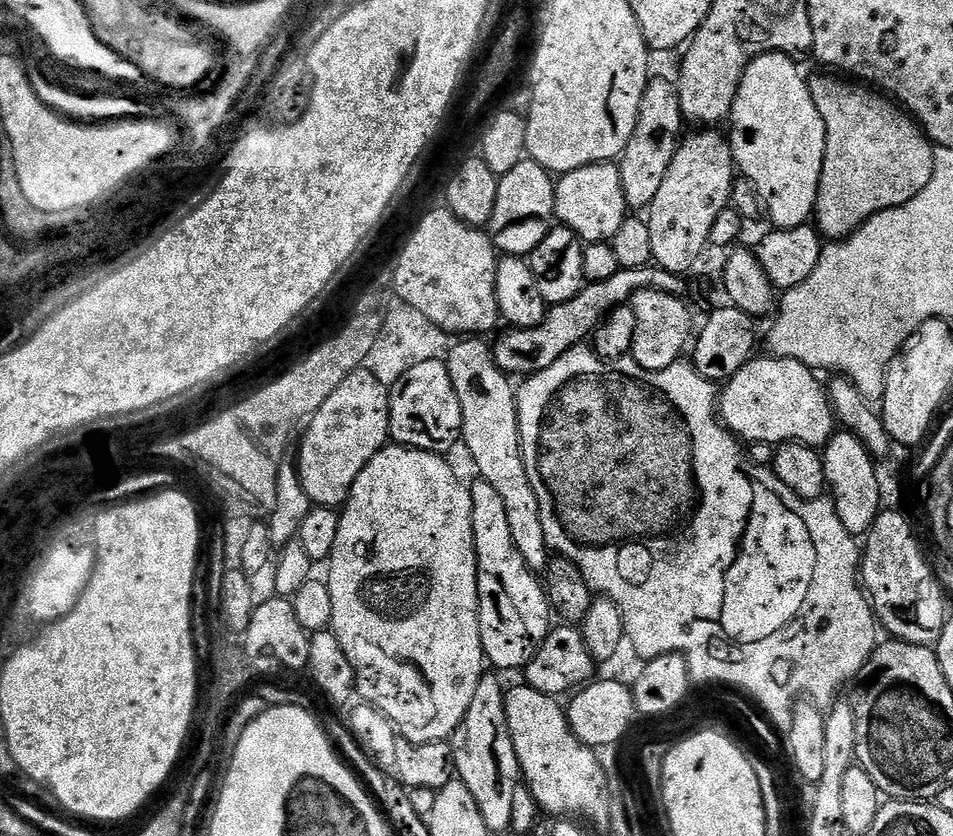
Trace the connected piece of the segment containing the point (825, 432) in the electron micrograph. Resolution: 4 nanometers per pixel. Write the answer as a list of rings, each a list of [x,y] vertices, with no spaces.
[[[760,354],[748,361],[738,374],[734,374],[719,389],[718,416],[725,428],[741,441],[753,440],[756,444],[805,444],[817,450],[832,439],[838,421],[832,414],[832,403],[828,401],[825,385],[815,371],[797,360],[783,360],[780,356]]]

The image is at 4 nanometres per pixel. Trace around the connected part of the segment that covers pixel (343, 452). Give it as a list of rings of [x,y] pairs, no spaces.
[[[361,366],[350,374],[346,374],[346,378],[342,378],[338,390],[334,390],[334,394],[330,394],[330,398],[326,398],[326,402],[322,402],[322,406],[318,406],[318,410],[312,413],[307,421],[308,429],[305,430],[304,437],[300,440],[298,471],[302,490],[306,490],[313,505],[343,506],[347,504],[350,490],[354,486],[358,474],[362,474],[366,462],[370,462],[370,458],[374,458],[374,454],[378,454],[389,443],[389,391],[389,385],[380,382],[371,373],[371,370]]]

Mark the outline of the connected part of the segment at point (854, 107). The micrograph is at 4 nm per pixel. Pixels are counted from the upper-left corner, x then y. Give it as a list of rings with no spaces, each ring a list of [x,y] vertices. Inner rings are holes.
[[[836,74],[824,75],[828,76],[808,80],[814,106],[818,106],[818,114],[822,114],[822,122],[826,126],[826,154],[822,162],[814,224],[821,237],[833,241],[842,240],[858,230],[874,214],[902,206],[910,202],[910,198],[922,194],[922,190],[926,190],[926,182],[930,182],[934,174],[934,145],[925,136],[924,129],[887,95],[877,94],[868,86],[845,82]]]

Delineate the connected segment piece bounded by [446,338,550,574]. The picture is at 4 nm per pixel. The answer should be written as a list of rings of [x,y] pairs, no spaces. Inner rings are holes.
[[[460,338],[451,345],[446,357],[448,365],[448,373],[450,374],[450,382],[454,384],[454,394],[458,394],[458,402],[462,406],[462,444],[468,447],[468,456],[476,463],[479,479],[490,482],[490,486],[494,486],[494,490],[498,490],[498,494],[502,494],[502,503],[506,505],[506,523],[510,525],[510,538],[514,538],[514,546],[518,550],[518,554],[522,554],[522,558],[526,562],[526,566],[531,568],[533,572],[543,573],[545,565],[550,559],[550,549],[546,542],[546,534],[542,534],[542,518],[538,510],[538,498],[534,495],[534,486],[530,486],[530,478],[526,478],[526,466],[522,458],[522,450],[520,449],[520,415],[516,412],[516,388],[511,384],[509,373],[503,372],[496,365],[496,358],[491,347],[488,348],[483,344],[483,339],[480,338]]]

